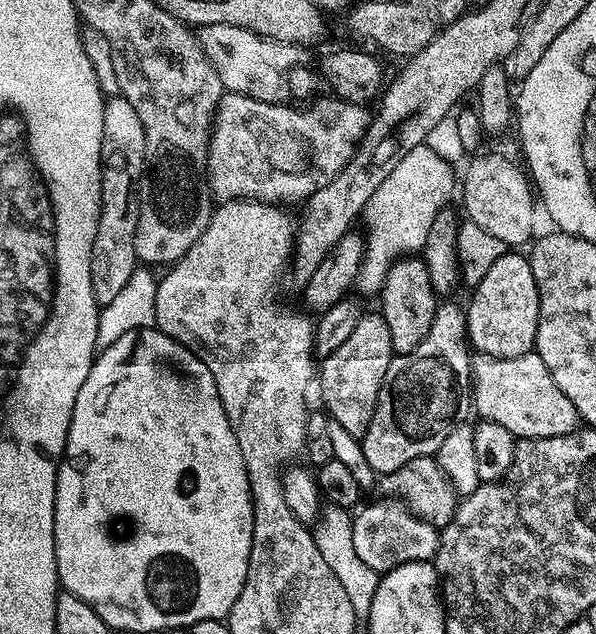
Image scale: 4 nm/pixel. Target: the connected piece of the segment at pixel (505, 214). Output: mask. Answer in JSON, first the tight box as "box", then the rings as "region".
{"box":[459,152,535,246],"region":[[[489,152],[486,156],[477,154],[472,157],[473,160],[465,168],[465,185],[460,185],[459,196],[465,199],[465,213],[468,219],[475,222],[475,226],[483,226],[487,234],[495,234],[507,246],[521,246],[517,244],[528,245],[534,239],[533,232],[533,200],[535,204],[535,192],[531,187],[531,180],[524,171],[521,172],[505,156],[500,156],[497,152]]]}

